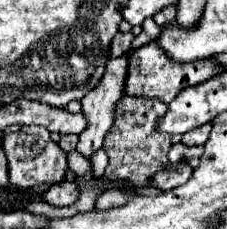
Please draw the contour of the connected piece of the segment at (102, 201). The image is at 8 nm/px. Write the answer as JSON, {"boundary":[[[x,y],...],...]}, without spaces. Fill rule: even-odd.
{"boundary":[[[108,189],[108,191],[104,191],[104,195],[98,199],[96,209],[122,207],[122,205],[126,205],[126,201],[128,201],[128,199],[130,199],[130,197],[128,197],[124,191],[120,191],[120,189]]]}

